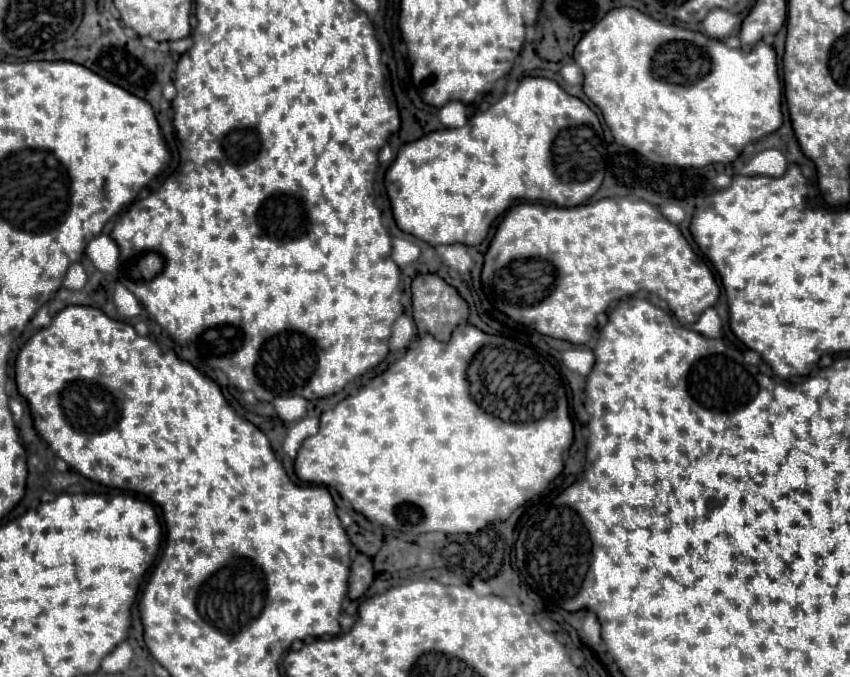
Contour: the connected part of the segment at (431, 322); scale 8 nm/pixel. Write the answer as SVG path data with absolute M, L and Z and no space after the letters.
M437 273L417 275L413 279L411 291L413 291L413 319L415 319L419 335L431 333L439 341L449 341L453 329L463 319L469 319L469 305L467 305L467 301L457 293L457 289L453 291L453 287L449 283L445 283Z

